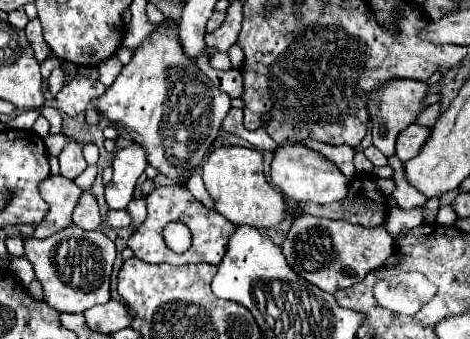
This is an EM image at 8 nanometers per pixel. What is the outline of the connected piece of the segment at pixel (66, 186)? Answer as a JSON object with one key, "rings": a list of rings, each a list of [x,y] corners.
{"rings":[[[48,175],[44,181],[38,185],[40,195],[46,199],[50,205],[50,211],[40,223],[40,227],[34,231],[36,239],[44,239],[48,235],[54,235],[56,231],[72,225],[72,207],[76,207],[76,201],[82,193],[82,189],[68,177],[62,175]]]}

